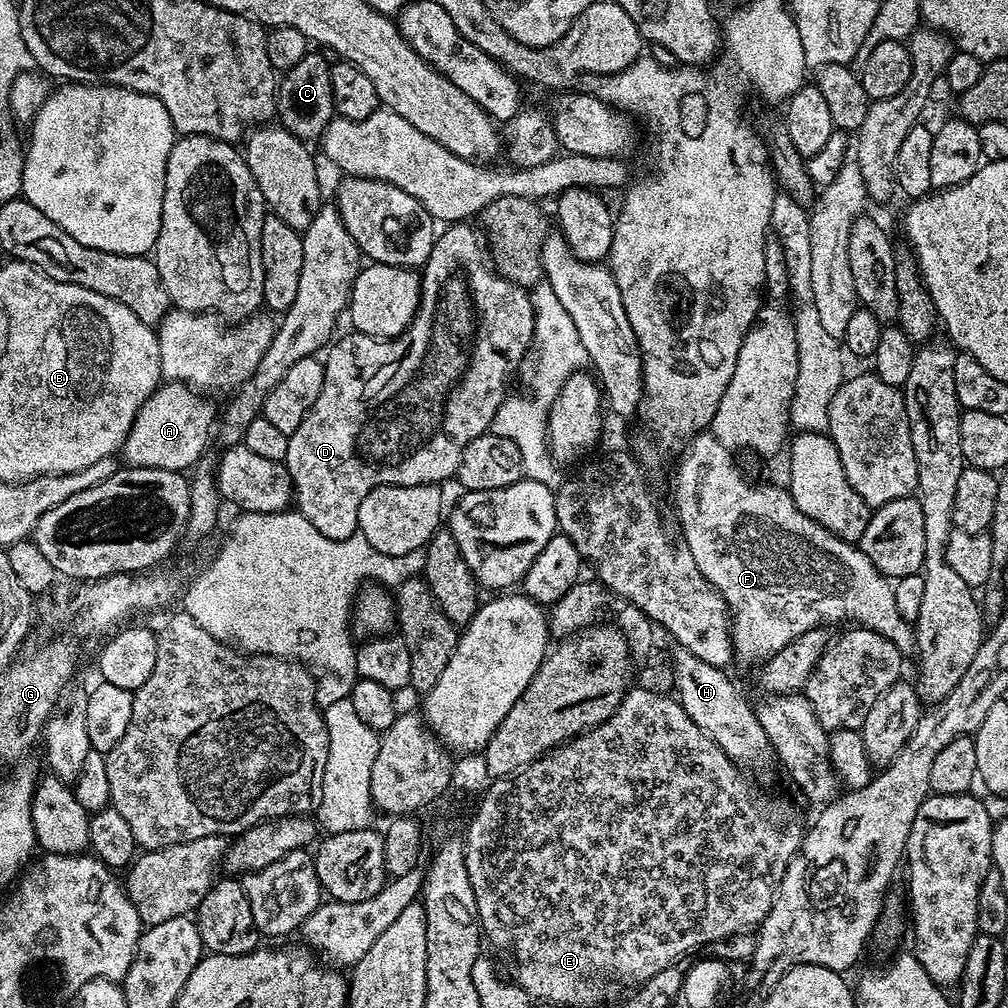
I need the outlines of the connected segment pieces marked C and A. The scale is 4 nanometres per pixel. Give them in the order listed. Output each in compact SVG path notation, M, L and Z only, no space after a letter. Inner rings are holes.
M309 51L289 72L279 77L276 90L276 116L279 127L305 142L319 141L327 126L336 116L334 90L330 86L330 60L327 55L319 56L319 51Z
M177 380L161 383L152 396L146 398L142 410L138 410L134 418L134 426L130 426L130 434L122 449L123 463L134 468L161 468L175 472L195 467L218 414L207 400L194 388L179 384Z

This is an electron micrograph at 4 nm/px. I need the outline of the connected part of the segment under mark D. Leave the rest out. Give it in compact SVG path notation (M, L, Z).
M468 222L453 223L437 235L434 246L430 250L430 258L422 266L420 309L414 314L406 331L391 338L367 336L353 331L352 336L344 336L340 341L337 339L327 349L322 394L318 394L318 402L310 406L310 414L302 418L302 426L298 426L298 430L294 430L294 434L289 436L286 458L282 462L287 466L288 473L292 475L295 507L317 530L326 534L326 538L345 540L357 535L358 506L362 506L362 498L366 498L366 494L370 494L370 490L378 486L383 484L439 485L440 480L451 481L458 470L458 462L462 462L462 450L466 450L466 446L474 442L474 438L485 435L491 429L494 414L498 414L498 406L502 406L502 402L506 399L506 393L509 391L507 390L508 364L512 368L518 367L524 351L532 348L536 311L532 308L531 295L519 284L510 282L496 271L490 263L490 241L487 235L479 227L471 228L470 224Z

